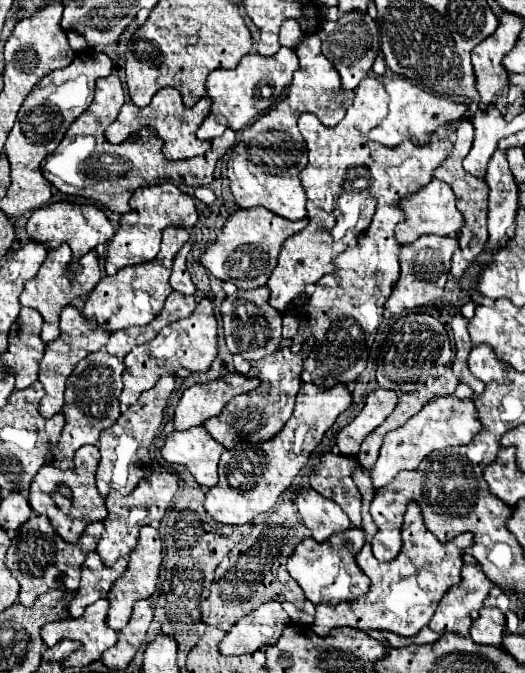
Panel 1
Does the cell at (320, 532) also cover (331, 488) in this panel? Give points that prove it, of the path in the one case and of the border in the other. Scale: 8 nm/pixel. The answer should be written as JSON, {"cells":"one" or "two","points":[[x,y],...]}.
{"cells":"two","points":[[309,485],[322,494],[322,496],[328,498],[328,500],[333,500],[338,504],[348,515],[353,525]]}

